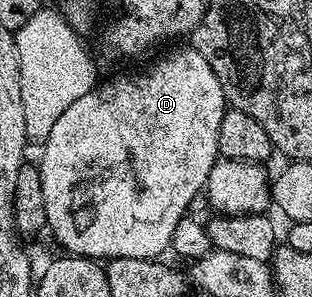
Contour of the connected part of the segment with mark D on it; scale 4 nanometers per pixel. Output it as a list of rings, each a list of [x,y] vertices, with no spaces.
[[[192,46],[186,48],[178,48],[171,54],[167,60],[158,60],[155,64],[150,64],[147,68],[142,68],[139,72],[130,72],[127,76],[118,76],[115,80],[110,80],[99,83],[88,94],[84,94],[84,98],[76,98],[76,102],[72,102],[72,106],[68,106],[68,110],[64,110],[64,114],[60,114],[60,118],[56,122],[56,126],[52,126],[52,134],[46,139],[46,143],[41,145],[40,152],[42,152],[42,164],[37,165],[38,173],[40,174],[40,186],[44,186],[44,210],[46,211],[46,228],[48,232],[58,239],[58,244],[71,256],[88,256],[91,260],[105,262],[108,260],[115,260],[116,258],[140,258],[141,260],[153,260],[161,257],[161,252],[164,253],[169,249],[172,242],[172,230],[176,230],[176,222],[180,222],[180,218],[187,215],[191,211],[190,203],[194,199],[199,199],[200,193],[205,189],[206,179],[212,170],[212,166],[218,163],[220,157],[218,155],[218,130],[220,122],[224,118],[227,110],[227,102],[224,98],[224,90],[220,90],[220,82],[216,78],[216,74],[212,74],[212,66],[208,66],[208,58],[204,58],[204,54],[200,54]]]

